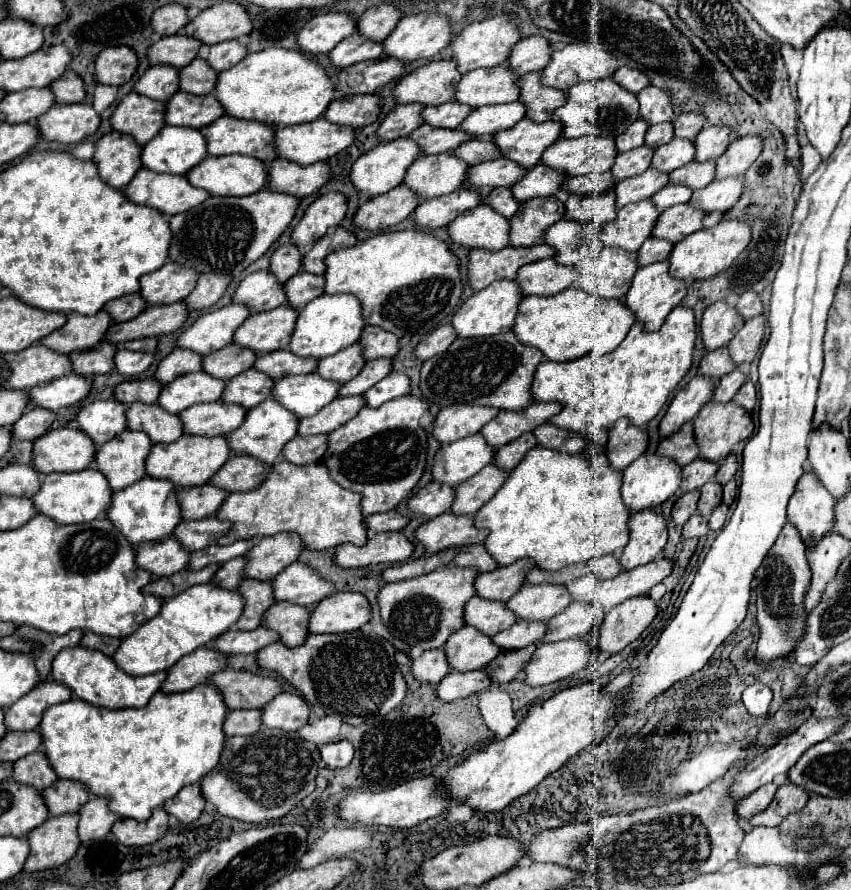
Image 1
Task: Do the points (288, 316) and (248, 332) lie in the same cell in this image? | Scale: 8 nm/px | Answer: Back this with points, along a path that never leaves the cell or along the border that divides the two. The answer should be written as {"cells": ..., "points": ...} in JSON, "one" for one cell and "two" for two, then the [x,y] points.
{"cells":"one","points":[[289,322]]}

